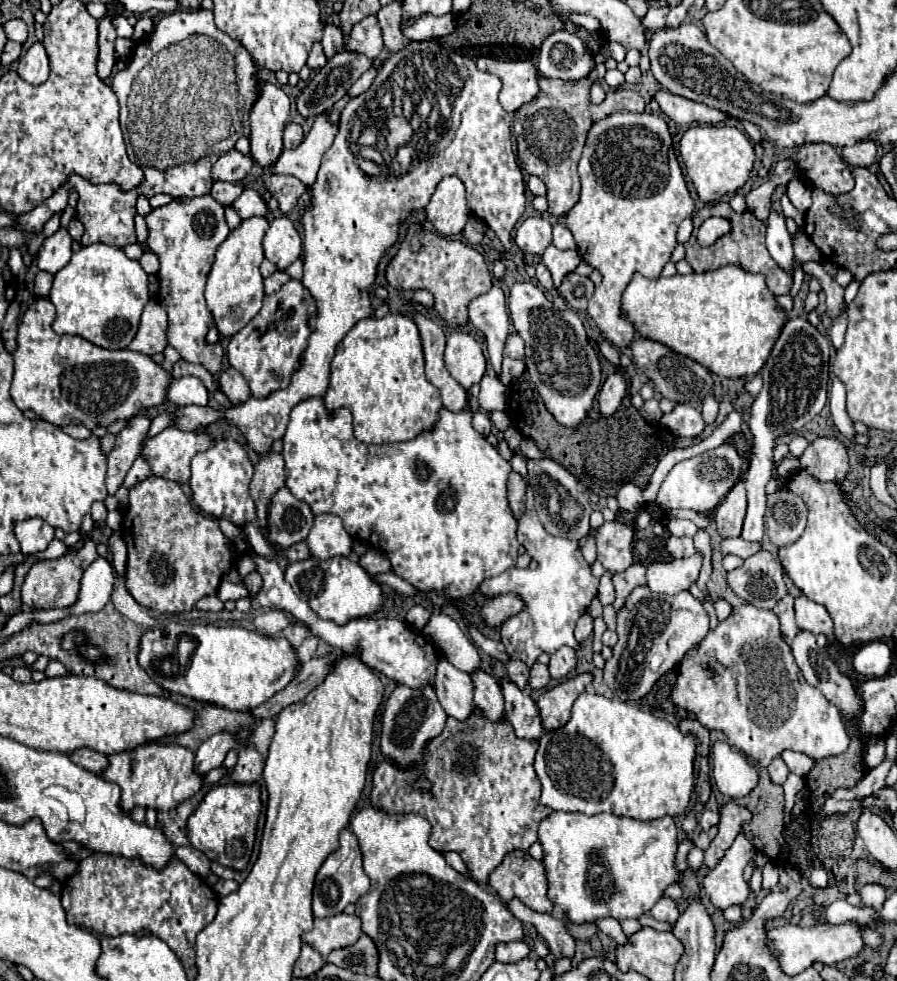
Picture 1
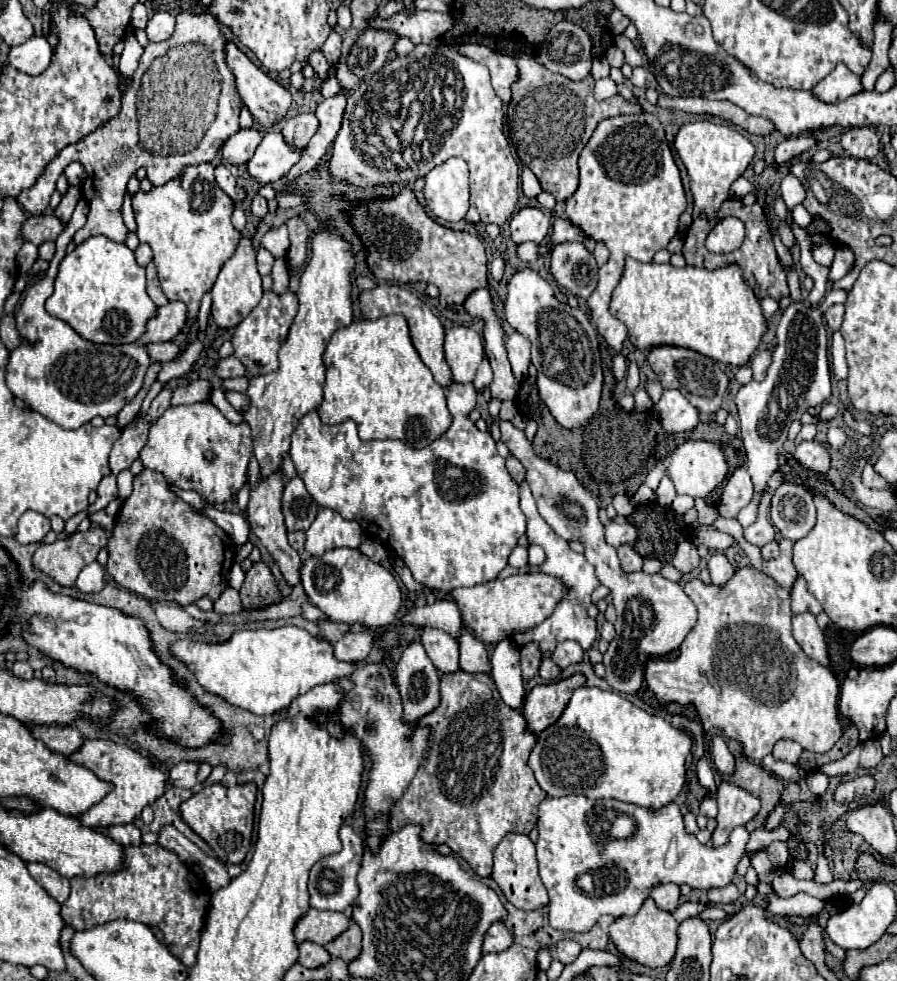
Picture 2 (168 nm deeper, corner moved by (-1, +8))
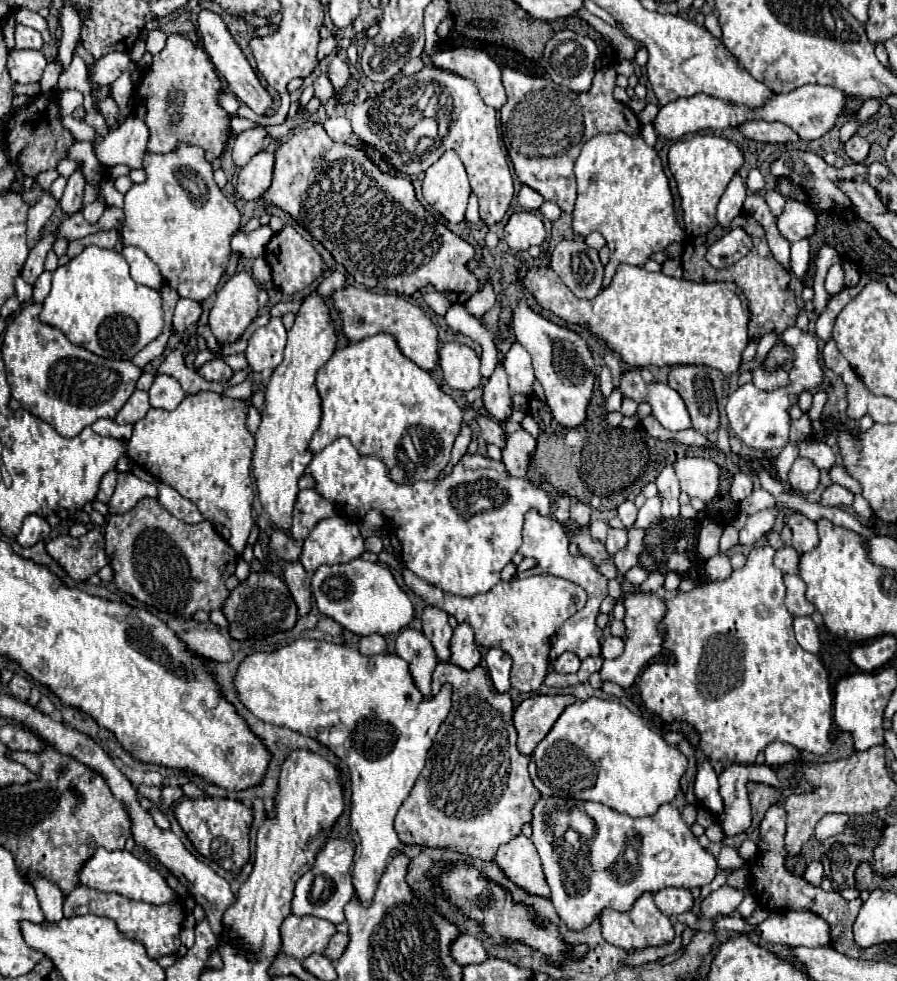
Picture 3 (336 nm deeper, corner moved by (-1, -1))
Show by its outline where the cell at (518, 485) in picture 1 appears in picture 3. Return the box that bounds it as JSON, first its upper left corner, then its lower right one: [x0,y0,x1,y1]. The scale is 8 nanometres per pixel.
[502,429,536,477]

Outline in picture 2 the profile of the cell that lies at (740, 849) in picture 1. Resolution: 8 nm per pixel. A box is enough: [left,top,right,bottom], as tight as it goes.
[538,796,748,932]

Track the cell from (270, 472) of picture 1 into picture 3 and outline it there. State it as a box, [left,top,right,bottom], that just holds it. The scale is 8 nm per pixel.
[284,563,312,617]

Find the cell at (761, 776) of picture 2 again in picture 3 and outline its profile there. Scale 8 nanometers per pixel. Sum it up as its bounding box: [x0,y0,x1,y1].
[746,783,780,833]

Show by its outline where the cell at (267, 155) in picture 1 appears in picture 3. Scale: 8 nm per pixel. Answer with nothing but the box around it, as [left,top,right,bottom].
[196,9,272,115]

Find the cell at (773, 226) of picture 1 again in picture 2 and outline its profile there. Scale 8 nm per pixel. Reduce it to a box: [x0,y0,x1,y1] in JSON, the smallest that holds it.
[736,268,830,528]

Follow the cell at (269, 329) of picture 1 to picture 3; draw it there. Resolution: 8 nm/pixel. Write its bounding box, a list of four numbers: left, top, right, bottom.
[246,317,286,373]

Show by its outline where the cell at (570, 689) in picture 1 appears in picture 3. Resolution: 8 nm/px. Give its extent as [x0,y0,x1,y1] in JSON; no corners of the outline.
[514,695,572,755]

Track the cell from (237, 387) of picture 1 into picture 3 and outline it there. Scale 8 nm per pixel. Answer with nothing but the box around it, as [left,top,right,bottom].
[198,359,232,381]

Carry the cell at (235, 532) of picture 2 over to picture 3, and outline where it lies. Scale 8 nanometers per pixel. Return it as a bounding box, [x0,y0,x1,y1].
[158,483,204,523]

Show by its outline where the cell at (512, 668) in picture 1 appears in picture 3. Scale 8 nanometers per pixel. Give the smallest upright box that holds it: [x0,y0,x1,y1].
[384,535,586,693]

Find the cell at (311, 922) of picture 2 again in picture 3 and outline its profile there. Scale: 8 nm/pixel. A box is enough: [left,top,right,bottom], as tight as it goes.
[280,915,334,961]

